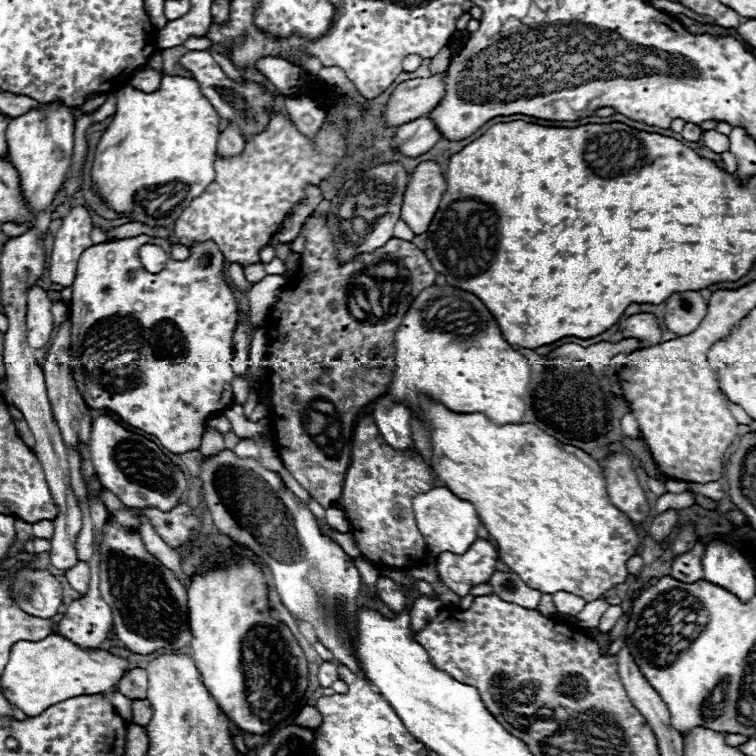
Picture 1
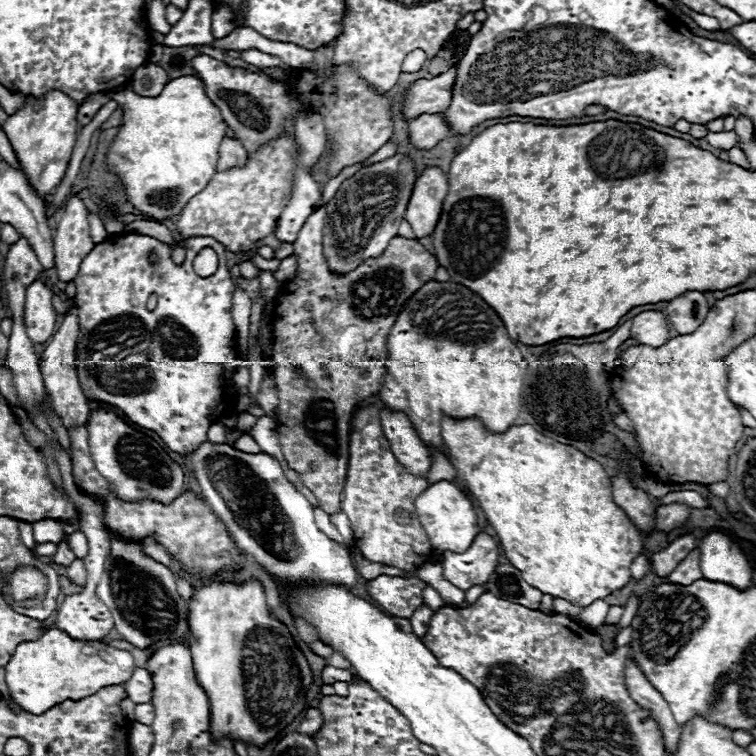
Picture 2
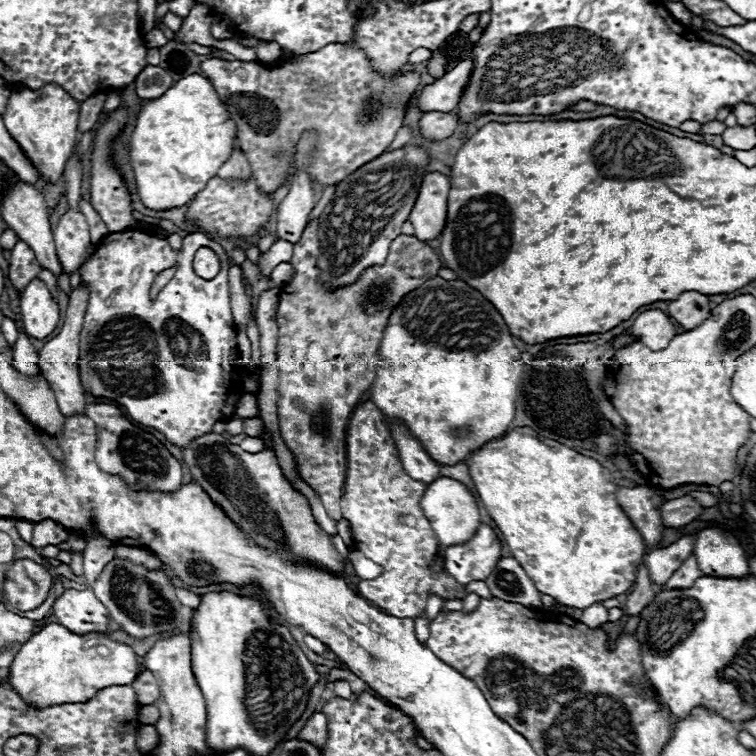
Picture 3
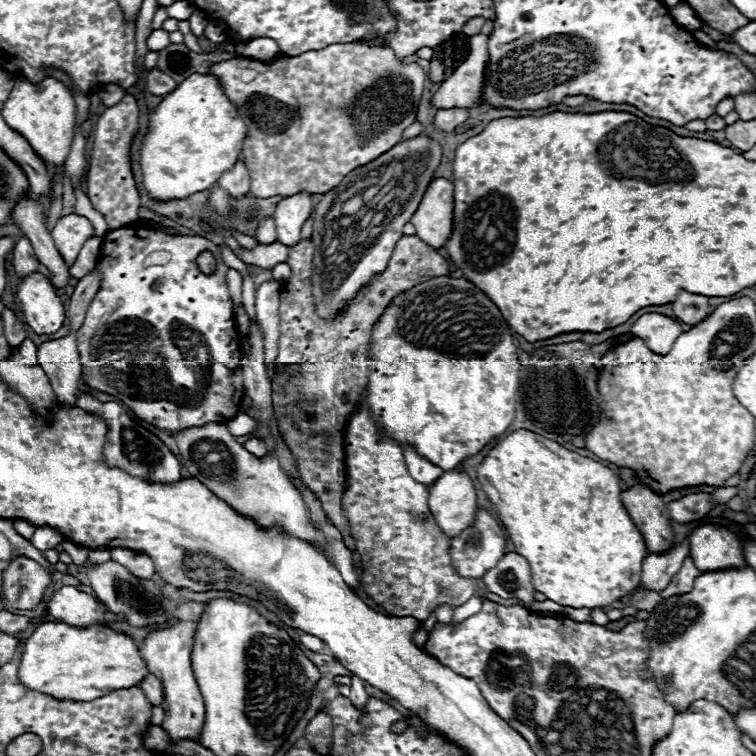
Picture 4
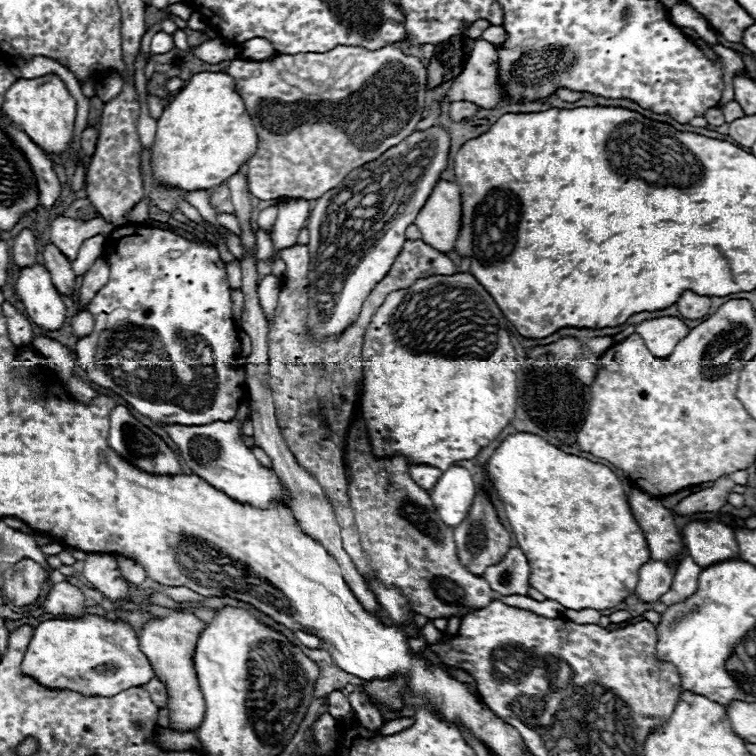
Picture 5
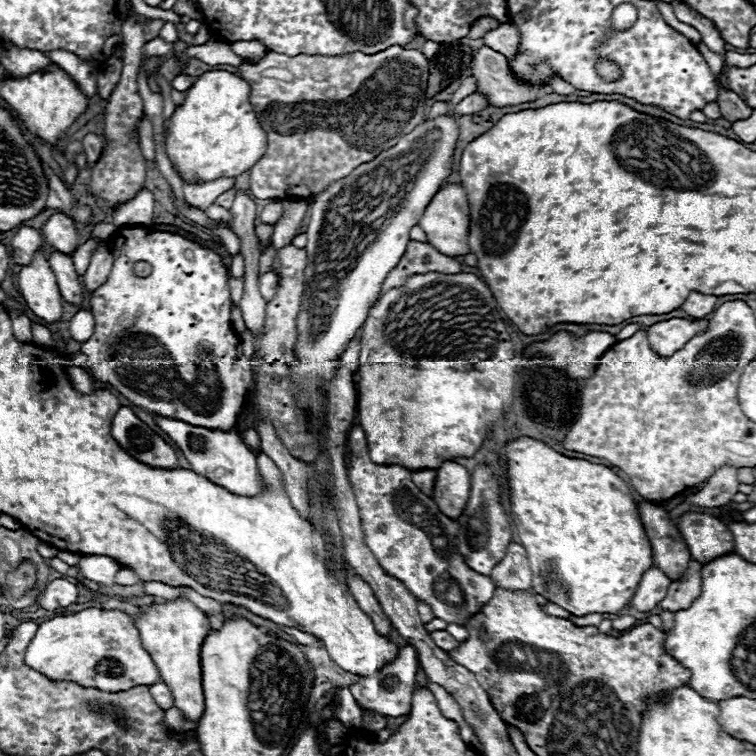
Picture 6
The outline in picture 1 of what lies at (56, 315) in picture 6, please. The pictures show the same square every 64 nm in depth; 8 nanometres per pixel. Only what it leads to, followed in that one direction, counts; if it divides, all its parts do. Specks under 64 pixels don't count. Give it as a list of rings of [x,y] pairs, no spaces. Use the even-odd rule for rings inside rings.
[[[38,286],[28,290],[28,306],[26,306],[26,342],[32,350],[40,350],[48,344],[52,334],[52,312],[50,298]]]

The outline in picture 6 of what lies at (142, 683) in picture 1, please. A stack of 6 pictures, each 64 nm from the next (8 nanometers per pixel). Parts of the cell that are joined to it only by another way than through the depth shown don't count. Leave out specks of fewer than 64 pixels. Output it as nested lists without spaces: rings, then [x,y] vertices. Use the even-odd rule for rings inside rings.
[[[164,682],[150,684],[148,690],[150,690],[150,694],[154,696],[154,702],[156,702],[158,706],[162,706],[162,710],[168,710],[168,708],[174,706],[174,698],[172,698],[172,694],[170,694],[170,690],[168,690],[168,686],[166,686]]]

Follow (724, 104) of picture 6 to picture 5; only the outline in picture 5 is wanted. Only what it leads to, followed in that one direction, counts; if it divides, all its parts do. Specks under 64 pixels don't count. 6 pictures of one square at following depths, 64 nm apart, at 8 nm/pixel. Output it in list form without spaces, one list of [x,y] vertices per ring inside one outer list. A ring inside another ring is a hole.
[[[736,100],[728,102],[728,104],[722,108],[722,114],[724,114],[724,118],[726,118],[726,122],[728,122],[728,124],[744,116],[744,112],[742,112],[742,108],[738,106],[738,102],[736,102]]]

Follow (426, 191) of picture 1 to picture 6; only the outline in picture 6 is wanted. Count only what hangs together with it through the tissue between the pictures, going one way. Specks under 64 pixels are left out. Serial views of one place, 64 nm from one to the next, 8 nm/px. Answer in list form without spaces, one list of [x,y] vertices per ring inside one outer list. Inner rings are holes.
[[[444,184],[434,198],[430,200],[430,204],[426,206],[418,226],[424,230],[426,234],[426,242],[430,242],[436,250],[442,250],[442,254],[450,254],[450,256],[458,256],[458,254],[468,254],[468,244],[466,244],[466,236],[468,236],[468,224],[470,224],[470,210],[468,210],[468,198],[462,186],[458,184]]]

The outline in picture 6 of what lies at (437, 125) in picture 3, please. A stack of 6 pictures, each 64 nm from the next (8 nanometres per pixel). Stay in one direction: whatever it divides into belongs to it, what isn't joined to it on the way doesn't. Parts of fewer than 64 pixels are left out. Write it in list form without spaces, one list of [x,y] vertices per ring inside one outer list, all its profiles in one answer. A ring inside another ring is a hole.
[[[470,94],[470,96],[466,96],[462,102],[458,102],[458,104],[454,106],[454,114],[456,114],[456,116],[472,116],[474,112],[484,110],[486,106],[488,106],[488,102],[486,102],[484,96],[480,96],[480,94]]]

